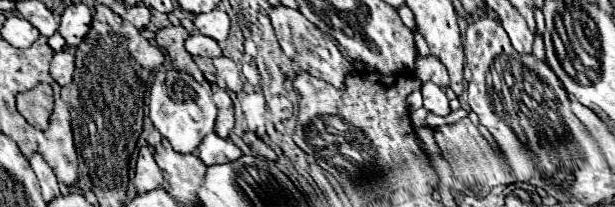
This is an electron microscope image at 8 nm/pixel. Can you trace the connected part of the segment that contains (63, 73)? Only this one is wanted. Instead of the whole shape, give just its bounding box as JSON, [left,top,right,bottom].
[51,49,75,85]

